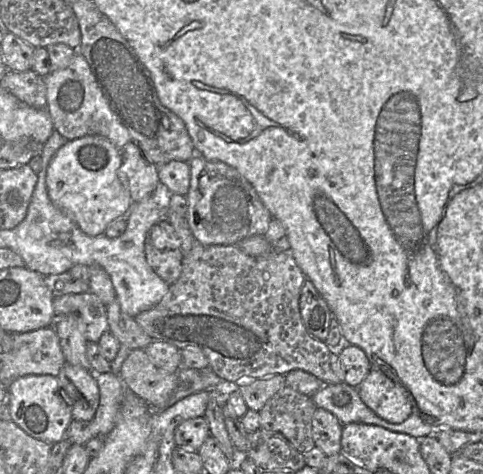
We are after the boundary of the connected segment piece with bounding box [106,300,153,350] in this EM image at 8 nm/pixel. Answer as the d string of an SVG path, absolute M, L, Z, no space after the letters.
M117 300L106 305L109 332L112 333L120 345L130 350L144 349L153 339L139 326L134 317L129 316L120 307Z

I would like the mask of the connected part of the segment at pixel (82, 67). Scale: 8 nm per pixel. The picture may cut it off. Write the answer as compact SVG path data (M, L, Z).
M80 52L74 54L66 68L53 70L43 79L46 85L47 110L54 129L67 140L96 135L108 139L119 150L131 140L128 130L109 107L89 64Z

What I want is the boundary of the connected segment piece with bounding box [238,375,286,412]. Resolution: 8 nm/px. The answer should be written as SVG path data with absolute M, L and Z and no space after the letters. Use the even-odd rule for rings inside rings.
M283 375L250 379L239 384L238 389L248 409L259 412L280 389L286 385Z

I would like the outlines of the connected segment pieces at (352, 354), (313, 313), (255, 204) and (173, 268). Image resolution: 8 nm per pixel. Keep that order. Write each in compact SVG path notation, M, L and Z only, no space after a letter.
M344 343L336 352L344 374L344 382L358 388L372 369L367 355L360 347Z
M305 279L299 300L300 314L308 333L324 341L329 333L332 311L313 283Z
M195 153L189 160L190 188L187 194L186 219L196 240L204 245L237 245L241 240L264 235L271 214L253 186L233 167L208 161Z
M161 220L148 230L145 256L150 267L168 285L178 280L183 260L181 240L168 220Z

